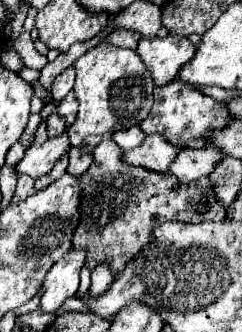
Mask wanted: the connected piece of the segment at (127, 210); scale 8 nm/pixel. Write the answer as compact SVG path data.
M104 139L94 151L94 163L80 177L82 179L82 201L80 201L80 225L74 231L74 249L84 249L86 265L94 269L98 263L108 261L114 275L118 275L124 265L150 243L152 229L164 221L182 223L202 223L202 221L222 221L226 217L226 207L216 199L212 183L208 177L180 183L172 175L162 175L148 171L144 167L126 165L120 157L120 147L112 139Z

